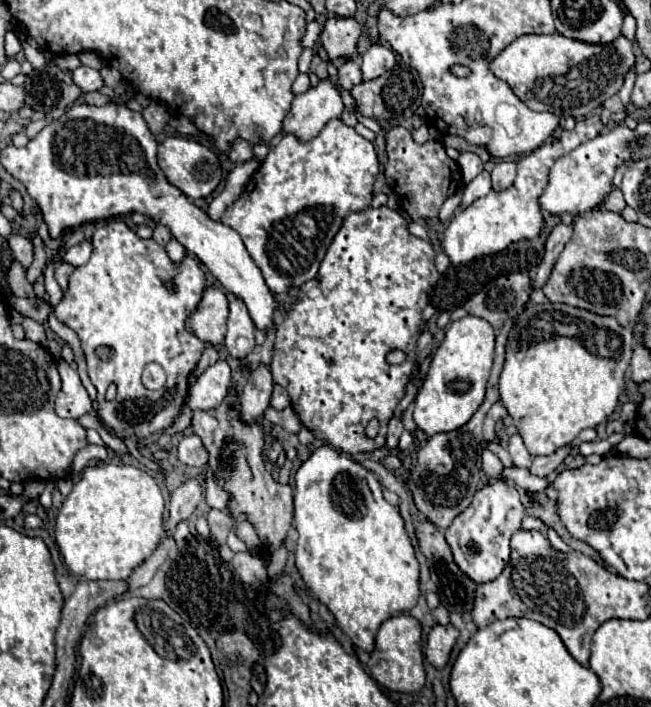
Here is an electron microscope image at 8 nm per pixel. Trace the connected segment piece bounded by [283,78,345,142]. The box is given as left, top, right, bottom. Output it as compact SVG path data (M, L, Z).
M331 78L321 80L317 88L309 88L305 94L297 94L293 98L291 110L283 120L283 134L295 134L295 138L299 138L299 142L309 142L311 138L315 138L315 134L319 134L319 130L323 130L323 126L333 120L339 118L343 114L345 106L341 102L341 96L337 92L337 88L333 86Z

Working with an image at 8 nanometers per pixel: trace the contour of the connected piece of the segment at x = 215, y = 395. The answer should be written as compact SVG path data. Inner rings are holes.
M219 360L215 366L209 366L193 386L189 386L189 396L187 396L187 406L191 410L211 410L211 408L217 408L223 398L227 396L227 388L231 386L231 370L229 370L229 364L225 360Z

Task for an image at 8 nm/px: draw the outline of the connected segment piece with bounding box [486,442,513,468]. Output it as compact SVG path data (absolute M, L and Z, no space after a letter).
M488 442L486 444L486 448L501 458L501 462L503 462L503 466L505 466L505 468L513 468L513 462L511 462L511 458L509 458L507 450L504 449L499 443Z

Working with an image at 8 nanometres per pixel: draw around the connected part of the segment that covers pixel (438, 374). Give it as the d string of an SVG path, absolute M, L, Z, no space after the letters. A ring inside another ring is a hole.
M465 316L455 320L445 332L445 340L439 344L431 358L429 372L415 398L413 418L417 428L433 436L437 432L451 432L469 422L475 410L485 398L485 384L493 364L495 334L493 326L477 316Z

